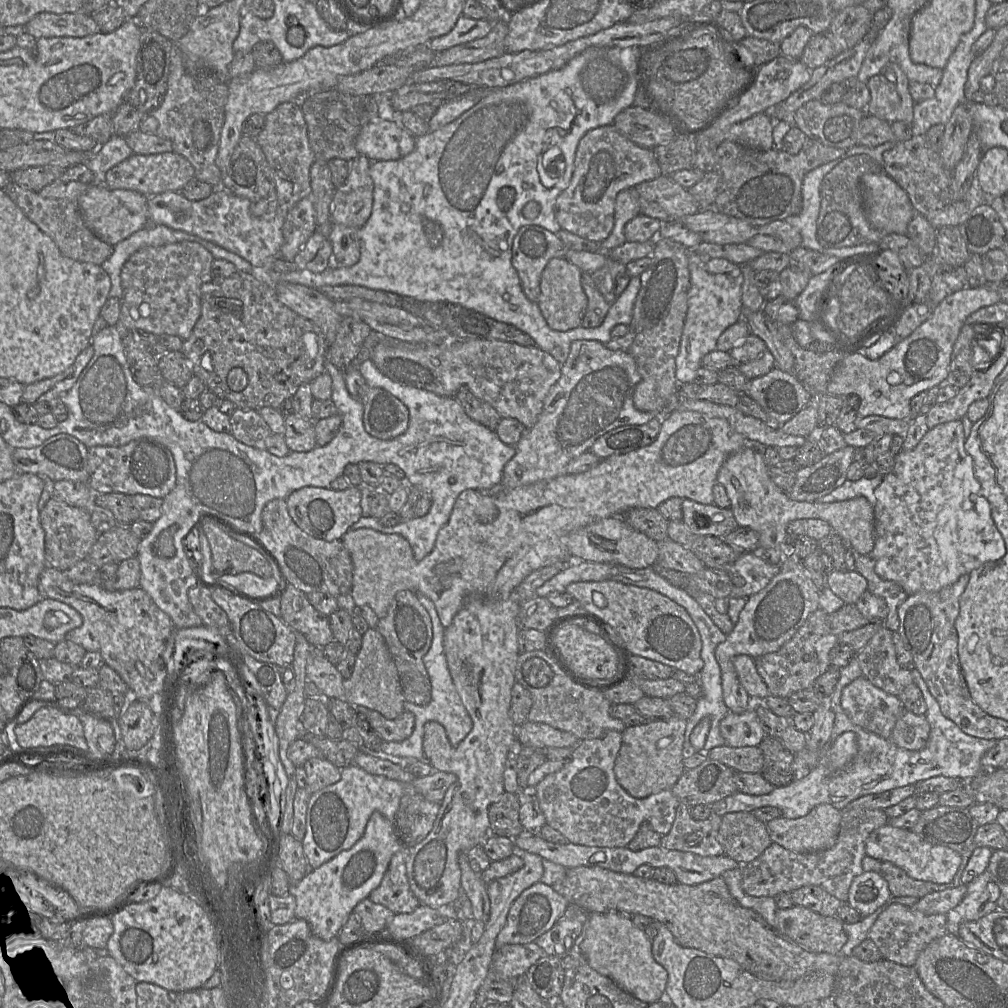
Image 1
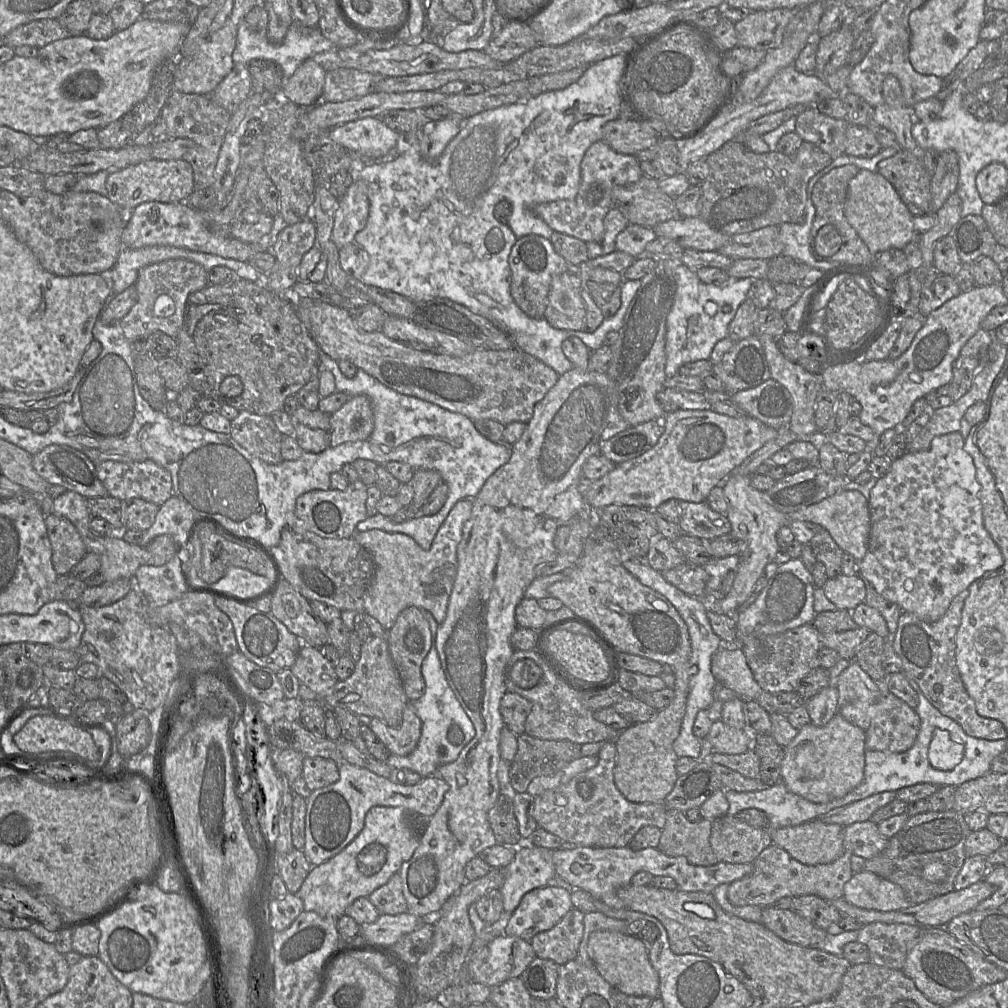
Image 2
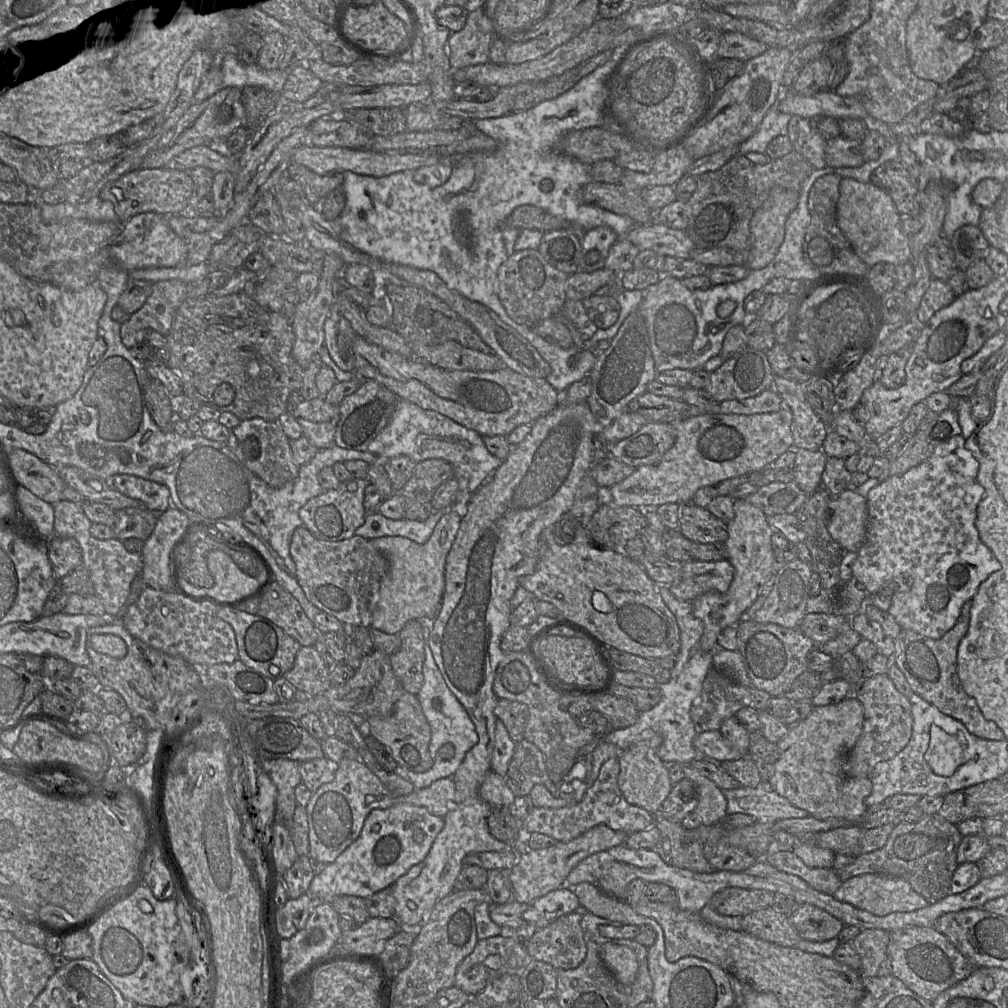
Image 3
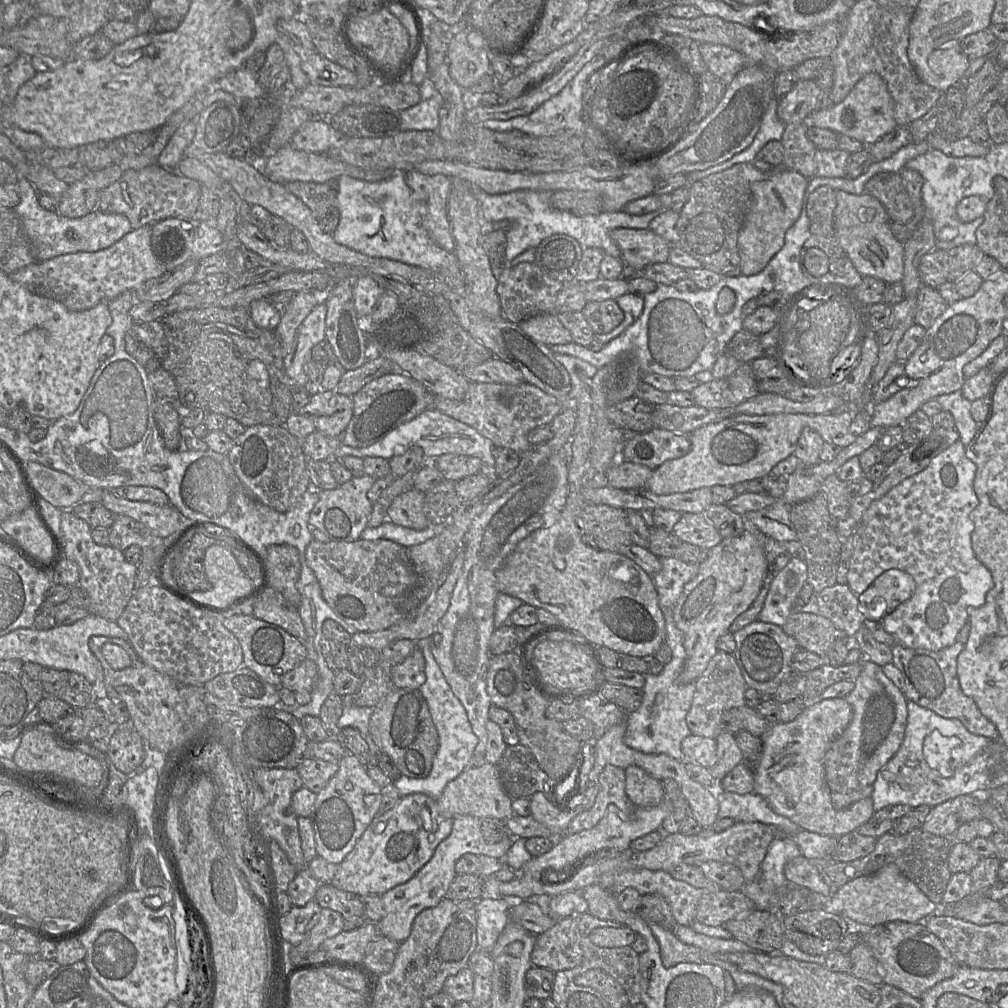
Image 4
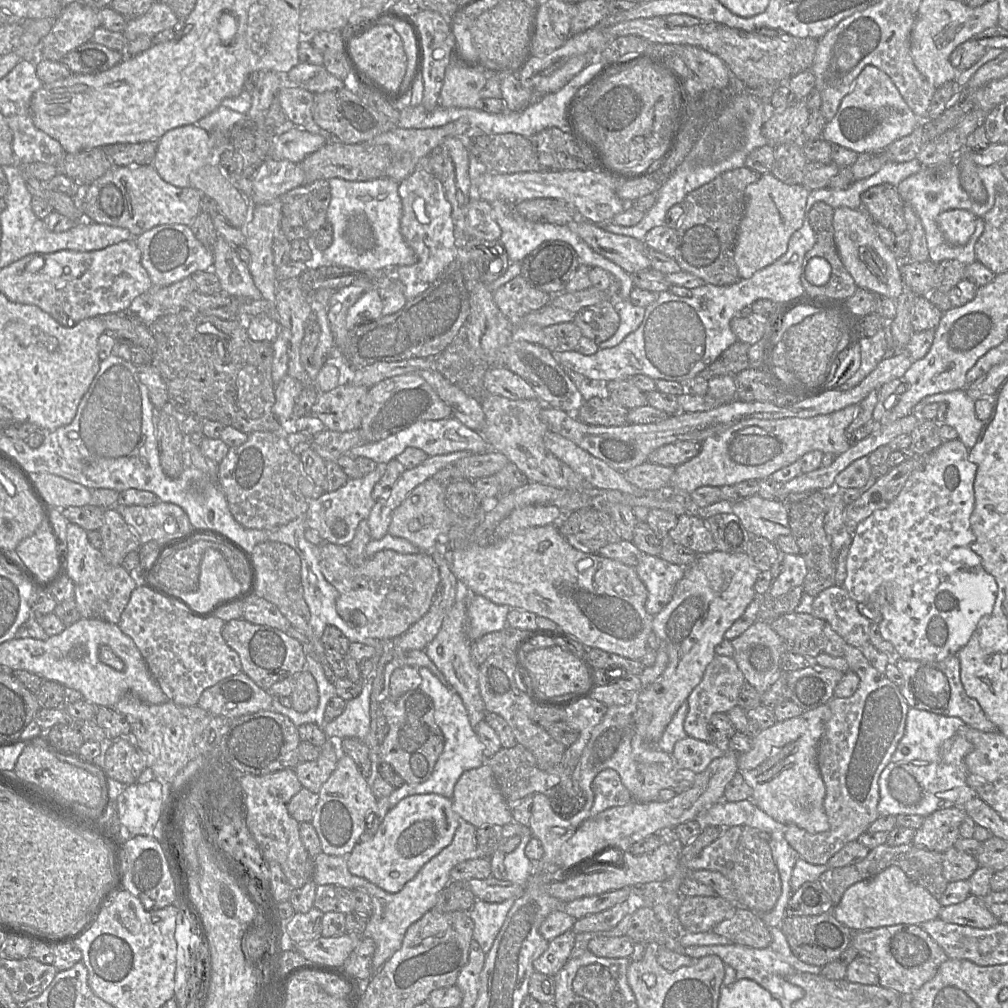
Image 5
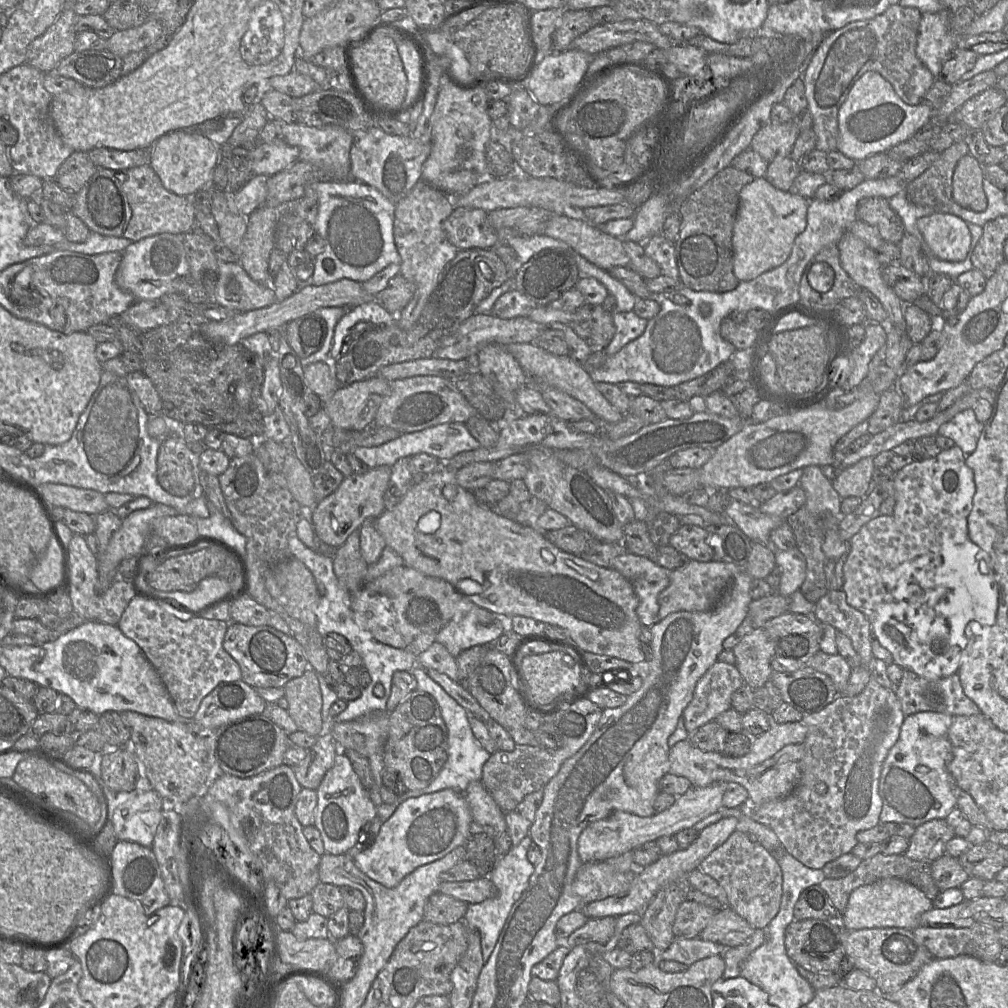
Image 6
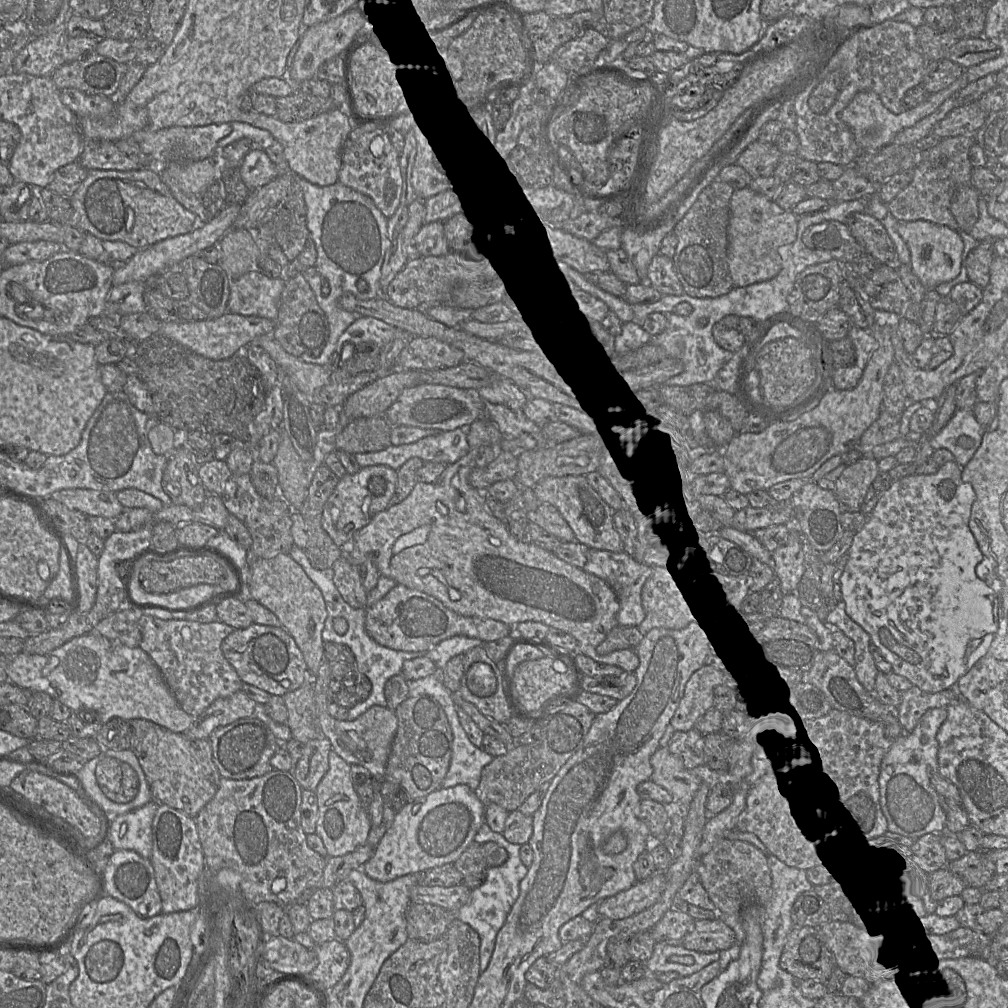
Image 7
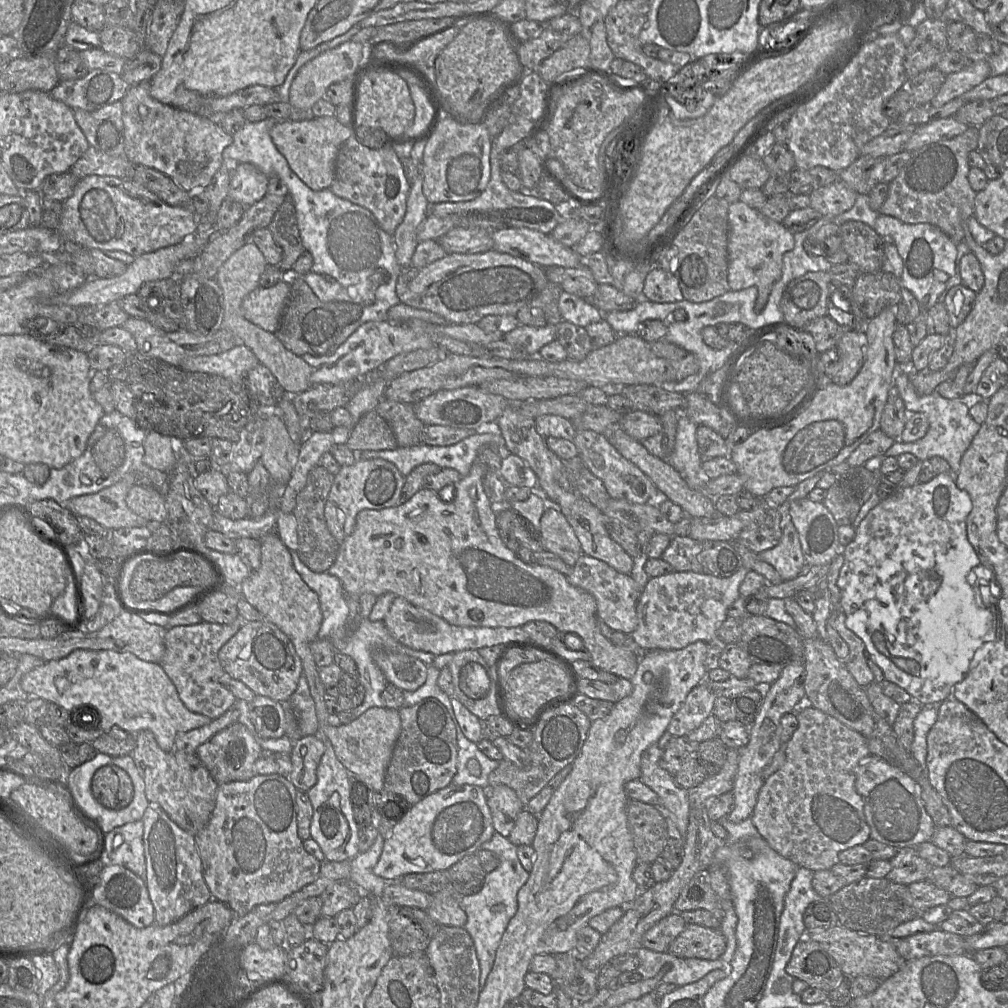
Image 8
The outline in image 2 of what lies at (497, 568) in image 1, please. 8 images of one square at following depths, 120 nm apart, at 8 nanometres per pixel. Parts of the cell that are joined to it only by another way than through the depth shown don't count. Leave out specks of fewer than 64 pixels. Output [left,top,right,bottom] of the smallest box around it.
[353,409,778,631]

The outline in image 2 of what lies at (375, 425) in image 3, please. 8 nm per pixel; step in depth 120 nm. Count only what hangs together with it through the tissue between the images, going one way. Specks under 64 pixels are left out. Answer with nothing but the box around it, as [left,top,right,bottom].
[330,394,374,447]

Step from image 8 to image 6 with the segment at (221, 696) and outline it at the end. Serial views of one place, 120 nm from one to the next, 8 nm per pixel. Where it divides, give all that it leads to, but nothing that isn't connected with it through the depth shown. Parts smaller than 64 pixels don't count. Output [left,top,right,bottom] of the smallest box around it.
[117,594,242,719]

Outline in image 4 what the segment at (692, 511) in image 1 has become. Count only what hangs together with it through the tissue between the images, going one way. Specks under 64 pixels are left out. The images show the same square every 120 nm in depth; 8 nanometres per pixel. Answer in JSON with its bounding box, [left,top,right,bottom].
[672,513,723,549]

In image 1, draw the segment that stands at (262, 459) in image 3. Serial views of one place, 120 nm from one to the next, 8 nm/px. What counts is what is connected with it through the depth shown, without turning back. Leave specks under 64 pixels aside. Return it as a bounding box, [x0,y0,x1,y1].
[229,408,273,449]

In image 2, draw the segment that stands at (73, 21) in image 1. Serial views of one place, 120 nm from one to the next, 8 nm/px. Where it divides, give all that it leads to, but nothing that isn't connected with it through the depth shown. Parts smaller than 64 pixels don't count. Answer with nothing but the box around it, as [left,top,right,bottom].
[2,19,70,48]

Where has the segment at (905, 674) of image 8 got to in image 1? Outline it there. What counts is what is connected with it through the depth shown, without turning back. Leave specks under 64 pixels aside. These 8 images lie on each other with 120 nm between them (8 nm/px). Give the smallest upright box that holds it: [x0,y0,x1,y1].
[869,420,1006,595]

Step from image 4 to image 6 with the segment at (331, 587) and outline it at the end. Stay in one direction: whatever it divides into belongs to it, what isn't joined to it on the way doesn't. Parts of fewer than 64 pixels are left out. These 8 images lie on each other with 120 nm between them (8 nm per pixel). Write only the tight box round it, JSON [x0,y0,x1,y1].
[351,565,497,649]

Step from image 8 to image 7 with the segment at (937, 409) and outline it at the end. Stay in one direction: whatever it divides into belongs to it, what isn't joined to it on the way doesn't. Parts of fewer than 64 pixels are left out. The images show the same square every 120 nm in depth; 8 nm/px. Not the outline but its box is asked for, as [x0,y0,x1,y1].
[930,409,984,468]

